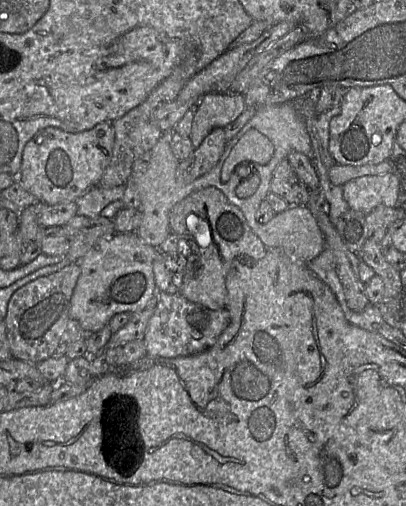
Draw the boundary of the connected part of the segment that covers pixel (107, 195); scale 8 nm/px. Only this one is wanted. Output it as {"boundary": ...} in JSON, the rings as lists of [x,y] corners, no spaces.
{"boundary":[[[125,186],[111,188],[93,187],[74,202],[77,205],[77,214],[89,219],[99,217],[102,210],[110,203],[122,200]]]}

